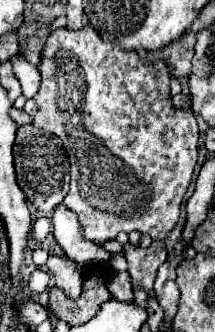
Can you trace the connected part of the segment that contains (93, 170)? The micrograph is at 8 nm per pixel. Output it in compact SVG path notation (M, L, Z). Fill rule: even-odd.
M84 26L82 30L68 30L68 28L60 28L48 34L46 44L44 44L44 52L42 52L42 62L40 62L40 74L42 74L42 86L38 90L38 94L34 96L34 102L38 106L38 112L34 114L34 126L48 130L52 134L56 134L62 144L64 150L68 152L70 158L70 192L64 198L64 206L72 212L78 214L78 220L84 228L84 236L96 244L102 244L104 240L114 240L118 238L120 232L132 232L132 230L140 230L146 232L148 236L152 236L152 240L164 240L168 236L168 232L176 226L178 222L178 214L180 214L180 202L190 186L192 180L192 172L196 166L196 158L198 158L198 126L196 126L196 118L192 112L184 112L172 106L170 98L170 74L168 68L164 66L164 62L156 62L150 64L146 60L140 58L138 52L128 52L122 50L120 46L108 44L104 42L96 30L92 26Z

